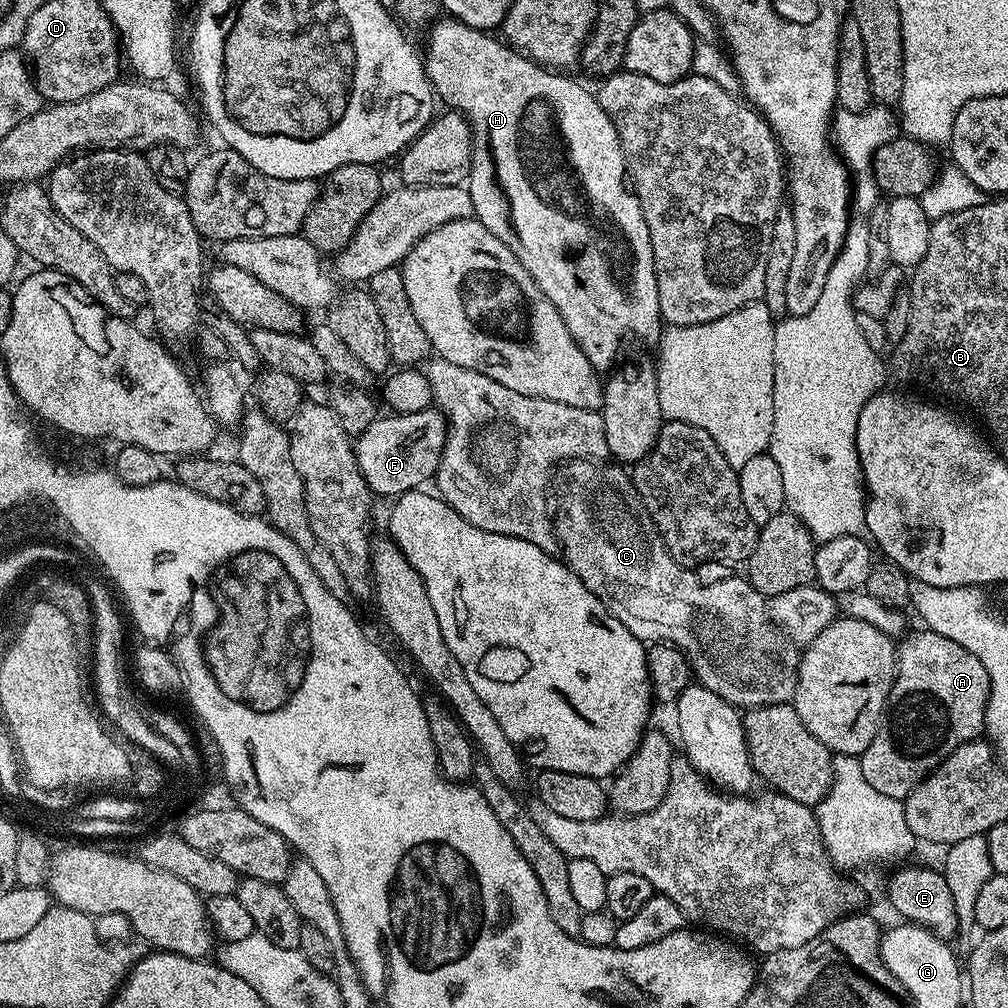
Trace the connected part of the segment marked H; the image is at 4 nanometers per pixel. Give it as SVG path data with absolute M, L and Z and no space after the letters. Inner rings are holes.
M440 18L431 25L432 33L428 36L428 52L423 53L424 71L428 73L428 81L432 83L432 91L437 97L440 96L445 100L449 109L463 112L468 118L468 124L472 128L472 165L468 171L466 187L470 198L472 199L472 210L475 219L479 220L482 226L486 226L486 230L490 230L490 234L494 234L494 238L498 238L502 243L512 251L514 258L518 258L518 262L522 262L522 266L526 266L526 274L530 274L530 278L534 278L534 282L538 282L538 290L542 290L542 294L546 294L546 298L550 298L550 302L554 302L554 306L558 310L558 314L562 314L562 322L566 322L566 330L570 330L570 334L574 338L574 342L578 342L578 346L582 350L582 354L586 354L586 358L592 366L596 368L597 373L604 374L613 367L614 361L621 355L622 345L627 336L633 336L633 341L643 342L645 345L655 345L662 335L662 317L660 314L660 303L658 302L658 282L654 274L654 250L650 250L650 230L646 230L646 218L642 218L642 210L640 203L636 197L636 193L632 191L629 181L626 179L626 169L624 166L624 155L622 154L622 146L618 134L614 130L614 122L610 122L610 118L606 114L606 110L602 110L599 99L595 95L592 96L579 84L576 80L571 80L571 75L561 74L556 70L549 70L542 64L535 64L530 57L524 55L523 52L516 51L515 48L509 46L503 39L497 38L495 35L489 34L487 31L479 28L471 28L466 26L455 18Z

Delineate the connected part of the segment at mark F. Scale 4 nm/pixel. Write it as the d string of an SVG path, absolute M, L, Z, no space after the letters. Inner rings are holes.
M429 406L414 414L381 415L360 436L355 437L354 451L358 470L369 489L377 497L395 498L403 492L415 492L433 479L444 443L448 437L447 423L435 407Z

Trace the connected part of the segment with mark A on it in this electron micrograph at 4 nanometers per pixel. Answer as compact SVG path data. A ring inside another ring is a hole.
M927 630L909 631L896 649L896 677L874 742L861 754L862 775L874 790L903 800L958 746L984 732L990 682L970 650Z

